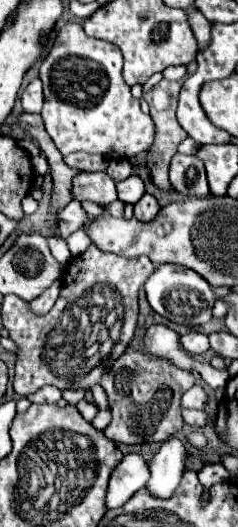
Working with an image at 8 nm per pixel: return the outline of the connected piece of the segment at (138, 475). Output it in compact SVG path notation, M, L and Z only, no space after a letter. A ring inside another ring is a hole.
M137 453L125 455L123 461L113 469L109 477L107 497L105 497L107 509L121 507L125 501L131 499L135 491L145 487L147 479L149 479L149 469L143 457Z

